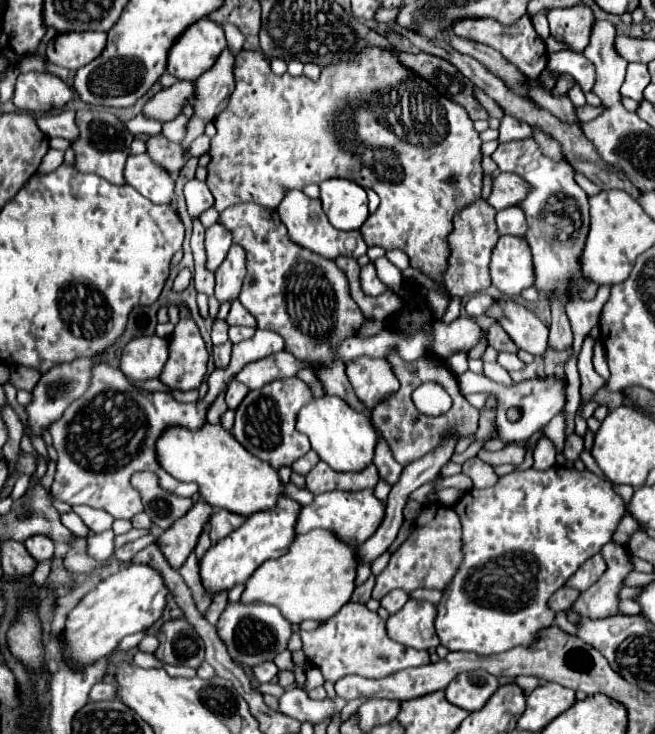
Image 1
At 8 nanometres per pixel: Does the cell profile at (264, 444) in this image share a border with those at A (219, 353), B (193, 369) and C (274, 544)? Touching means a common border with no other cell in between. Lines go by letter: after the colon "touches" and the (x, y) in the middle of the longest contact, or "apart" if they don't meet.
A: apart
B: apart
C: apart

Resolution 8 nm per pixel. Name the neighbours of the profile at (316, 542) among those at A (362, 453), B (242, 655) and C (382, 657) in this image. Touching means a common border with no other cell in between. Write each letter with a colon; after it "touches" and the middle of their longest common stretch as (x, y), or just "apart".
A: apart
B: touches (269, 604)
C: touches (336, 612)

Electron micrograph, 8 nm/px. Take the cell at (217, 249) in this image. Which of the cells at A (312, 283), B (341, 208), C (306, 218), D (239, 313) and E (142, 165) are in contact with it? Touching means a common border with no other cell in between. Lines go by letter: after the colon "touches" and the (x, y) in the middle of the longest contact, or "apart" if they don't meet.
A: touches (227, 230)
B: apart
C: apart
D: apart
E: apart

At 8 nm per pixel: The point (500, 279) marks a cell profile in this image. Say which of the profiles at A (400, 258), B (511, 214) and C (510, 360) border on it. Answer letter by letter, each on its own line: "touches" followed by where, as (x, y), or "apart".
A: apart
B: touches (512, 234)
C: apart

